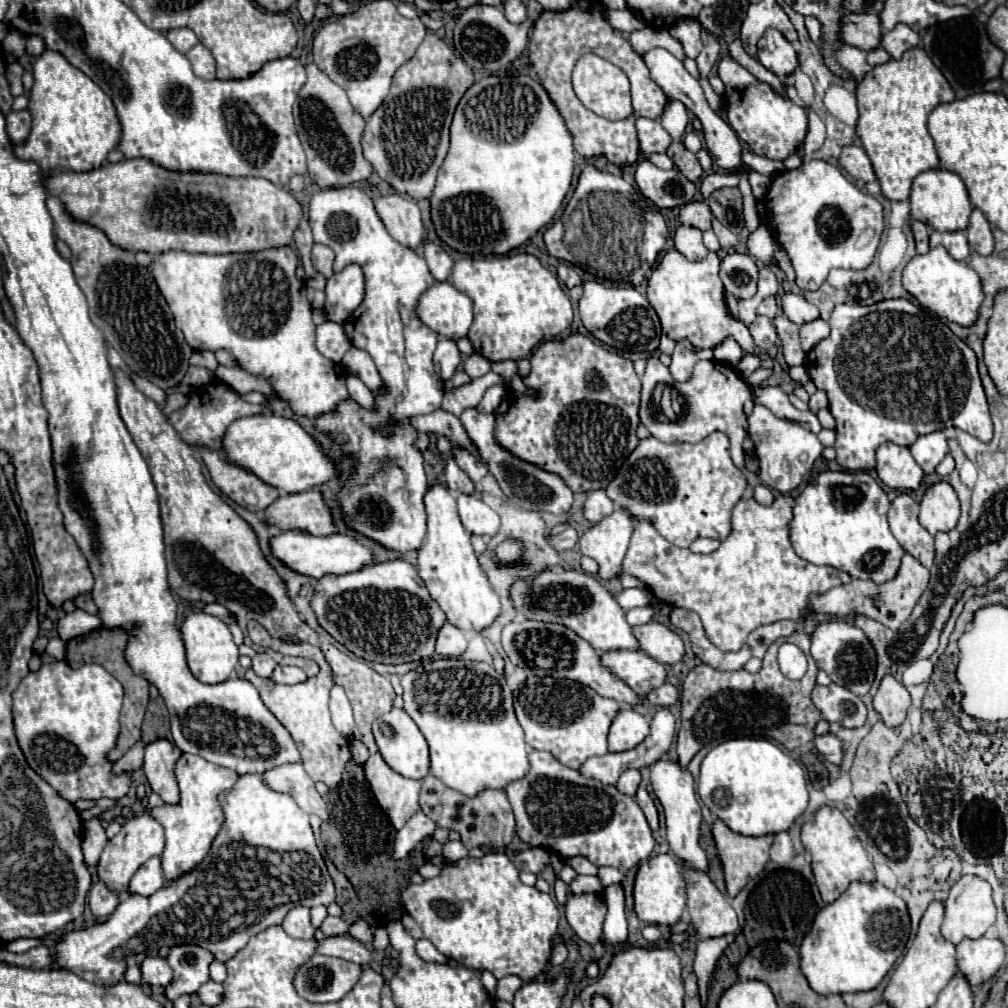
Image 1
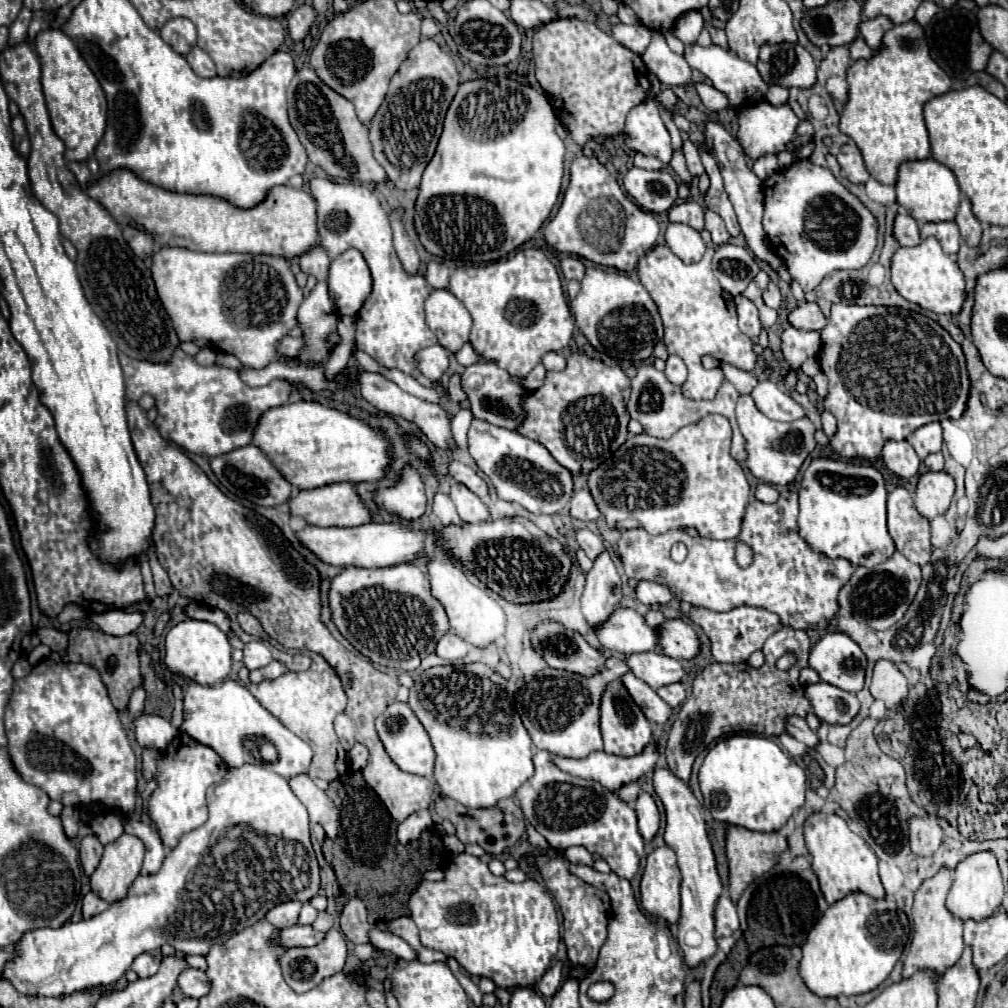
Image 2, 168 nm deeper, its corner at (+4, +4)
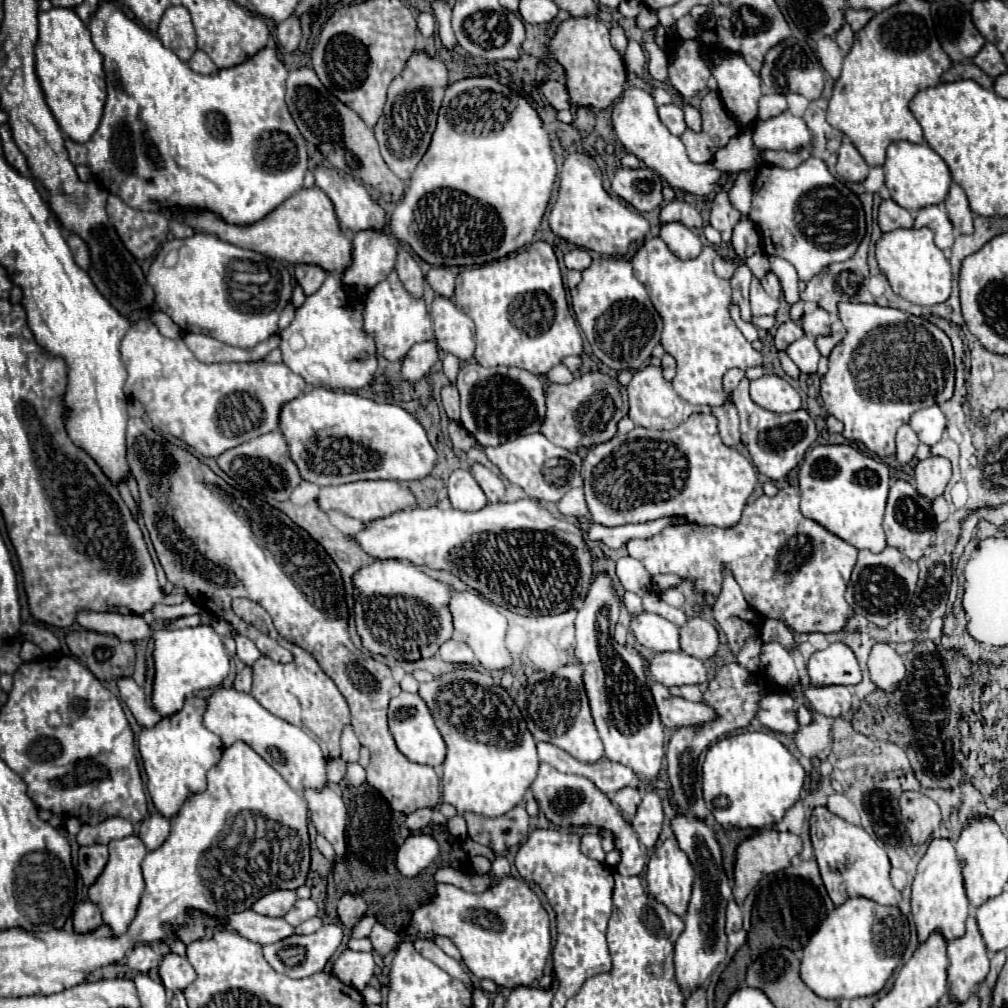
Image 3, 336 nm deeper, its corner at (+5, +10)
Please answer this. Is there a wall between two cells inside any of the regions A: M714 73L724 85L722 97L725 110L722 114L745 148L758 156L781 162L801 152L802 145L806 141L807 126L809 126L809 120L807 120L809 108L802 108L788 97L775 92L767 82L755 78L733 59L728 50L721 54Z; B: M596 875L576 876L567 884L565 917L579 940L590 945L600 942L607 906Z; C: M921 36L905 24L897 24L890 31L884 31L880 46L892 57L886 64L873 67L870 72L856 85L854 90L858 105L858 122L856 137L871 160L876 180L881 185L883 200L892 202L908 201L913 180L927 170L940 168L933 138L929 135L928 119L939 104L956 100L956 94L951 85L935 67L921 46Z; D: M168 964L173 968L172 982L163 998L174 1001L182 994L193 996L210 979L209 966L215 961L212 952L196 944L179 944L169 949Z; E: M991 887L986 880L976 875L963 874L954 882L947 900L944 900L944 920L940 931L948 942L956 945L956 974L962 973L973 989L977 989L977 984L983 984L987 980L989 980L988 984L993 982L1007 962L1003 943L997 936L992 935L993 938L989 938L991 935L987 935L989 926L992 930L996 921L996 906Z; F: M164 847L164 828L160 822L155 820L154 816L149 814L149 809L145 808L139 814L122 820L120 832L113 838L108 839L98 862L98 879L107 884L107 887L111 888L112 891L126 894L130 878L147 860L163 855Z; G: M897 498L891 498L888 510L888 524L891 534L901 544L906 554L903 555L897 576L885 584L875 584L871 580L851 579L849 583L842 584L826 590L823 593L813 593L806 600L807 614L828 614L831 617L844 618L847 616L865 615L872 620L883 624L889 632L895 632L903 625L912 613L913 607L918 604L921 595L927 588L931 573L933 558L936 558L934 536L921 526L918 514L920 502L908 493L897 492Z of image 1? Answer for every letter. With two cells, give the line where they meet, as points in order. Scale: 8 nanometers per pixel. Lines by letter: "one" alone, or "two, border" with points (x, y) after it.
A: one
B: two, border (599, 893), (583, 893), (568, 894)
C: two, border (920, 46), (917, 45), (907, 49), (899, 59), (892, 59)
D: one
E: two, border (986, 935), (984, 934), (974, 939), (966, 938), (956, 945)
F: one
G: two, border (906, 553), (910, 553), (929, 569)

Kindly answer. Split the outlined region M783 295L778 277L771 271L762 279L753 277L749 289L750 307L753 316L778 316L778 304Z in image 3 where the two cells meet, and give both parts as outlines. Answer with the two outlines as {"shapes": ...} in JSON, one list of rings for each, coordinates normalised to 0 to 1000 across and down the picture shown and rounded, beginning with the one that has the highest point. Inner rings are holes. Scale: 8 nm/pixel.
{"shapes":[[[[765,269],[760,271],[759,274],[755,277],[755,283],[762,294],[776,298],[776,284],[774,283],[772,275],[768,273],[768,271]]],[[[747,275],[743,287],[744,305],[747,313],[772,313],[772,302],[775,298],[765,296],[755,283],[755,277]]]]}

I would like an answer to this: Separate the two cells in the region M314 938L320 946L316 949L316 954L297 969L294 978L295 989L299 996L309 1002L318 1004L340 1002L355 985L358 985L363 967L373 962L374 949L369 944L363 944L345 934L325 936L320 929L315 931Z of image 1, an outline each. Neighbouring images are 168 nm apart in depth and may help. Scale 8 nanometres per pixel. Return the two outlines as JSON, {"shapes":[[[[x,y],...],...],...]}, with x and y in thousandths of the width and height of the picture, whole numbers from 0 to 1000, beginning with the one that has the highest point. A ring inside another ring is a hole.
{"shapes":[[[[314,922],[312,931],[317,936],[313,945],[346,952],[349,955],[357,956],[359,959],[370,954],[370,939],[345,928],[322,929],[317,922]]],[[[313,945],[295,961],[292,976],[297,988],[307,994],[337,994],[355,977],[358,966],[357,956]]]]}

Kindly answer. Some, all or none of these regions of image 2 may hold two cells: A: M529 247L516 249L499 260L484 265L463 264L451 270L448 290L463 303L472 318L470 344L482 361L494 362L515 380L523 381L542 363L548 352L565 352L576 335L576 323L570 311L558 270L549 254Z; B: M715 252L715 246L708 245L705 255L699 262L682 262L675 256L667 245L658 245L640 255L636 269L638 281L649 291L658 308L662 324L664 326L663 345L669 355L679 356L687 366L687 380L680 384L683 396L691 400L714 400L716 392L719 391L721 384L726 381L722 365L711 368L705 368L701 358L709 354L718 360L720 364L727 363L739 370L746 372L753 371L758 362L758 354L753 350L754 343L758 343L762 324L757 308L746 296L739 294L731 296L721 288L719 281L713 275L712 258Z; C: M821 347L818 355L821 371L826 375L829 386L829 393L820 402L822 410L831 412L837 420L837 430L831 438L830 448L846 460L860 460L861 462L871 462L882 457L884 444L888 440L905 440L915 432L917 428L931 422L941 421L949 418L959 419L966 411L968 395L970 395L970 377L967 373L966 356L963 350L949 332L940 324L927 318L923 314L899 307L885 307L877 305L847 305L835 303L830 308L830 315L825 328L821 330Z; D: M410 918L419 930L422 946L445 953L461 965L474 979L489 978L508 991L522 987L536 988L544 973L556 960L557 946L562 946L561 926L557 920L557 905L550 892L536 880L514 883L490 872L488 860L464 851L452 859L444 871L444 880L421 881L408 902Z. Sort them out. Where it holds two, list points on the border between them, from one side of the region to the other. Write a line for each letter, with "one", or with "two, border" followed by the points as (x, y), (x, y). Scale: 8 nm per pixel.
A: one
B: two, border (734, 296), (733, 301), (738, 327), (754, 342)
C: one
D: one

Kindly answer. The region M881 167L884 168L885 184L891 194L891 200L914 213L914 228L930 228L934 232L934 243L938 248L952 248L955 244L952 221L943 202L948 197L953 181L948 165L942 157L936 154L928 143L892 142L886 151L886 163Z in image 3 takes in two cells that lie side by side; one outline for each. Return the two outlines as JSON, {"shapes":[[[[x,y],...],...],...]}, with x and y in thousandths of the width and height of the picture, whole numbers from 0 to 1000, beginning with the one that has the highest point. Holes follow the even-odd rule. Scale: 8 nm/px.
{"shapes":[[[[885,141],[879,150],[879,162],[874,166],[877,167],[878,183],[884,192],[884,198],[907,212],[919,204],[936,202],[945,183],[940,164],[921,142]]],[[[936,202],[919,204],[910,208],[908,213],[907,226],[923,226],[927,230],[927,241],[934,248],[944,246],[946,243],[946,230],[944,230],[944,219],[940,214],[938,205]]]]}

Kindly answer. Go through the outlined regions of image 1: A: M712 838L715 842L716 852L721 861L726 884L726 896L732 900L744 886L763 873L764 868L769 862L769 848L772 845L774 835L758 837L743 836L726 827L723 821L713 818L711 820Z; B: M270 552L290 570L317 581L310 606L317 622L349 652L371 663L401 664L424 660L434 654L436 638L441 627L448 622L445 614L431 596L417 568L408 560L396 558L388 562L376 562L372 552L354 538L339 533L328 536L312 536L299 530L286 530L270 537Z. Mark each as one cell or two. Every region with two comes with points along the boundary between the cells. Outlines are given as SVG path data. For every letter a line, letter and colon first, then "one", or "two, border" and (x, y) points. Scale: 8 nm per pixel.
A: one
B: two, border (374, 562), (365, 563), (359, 569), (346, 573), (326, 573), (318, 580)

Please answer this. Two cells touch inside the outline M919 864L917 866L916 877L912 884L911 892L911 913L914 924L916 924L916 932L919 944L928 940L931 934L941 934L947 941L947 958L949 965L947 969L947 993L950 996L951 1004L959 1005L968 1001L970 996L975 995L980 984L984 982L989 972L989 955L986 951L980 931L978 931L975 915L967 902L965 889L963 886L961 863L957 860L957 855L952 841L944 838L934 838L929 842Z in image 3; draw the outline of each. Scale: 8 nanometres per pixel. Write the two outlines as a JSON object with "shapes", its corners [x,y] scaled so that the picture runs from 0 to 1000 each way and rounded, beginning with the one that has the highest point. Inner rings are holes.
{"shapes":[[[[930,830],[922,836],[920,844],[912,853],[904,883],[904,906],[911,935],[919,935],[928,926],[934,927],[939,935],[945,935],[956,928],[958,912],[965,904],[959,895],[953,856],[949,853],[945,835]]],[[[967,908],[957,915],[954,931],[939,935],[939,985],[943,996],[951,997],[967,987],[981,964],[981,947],[978,943]]]]}

